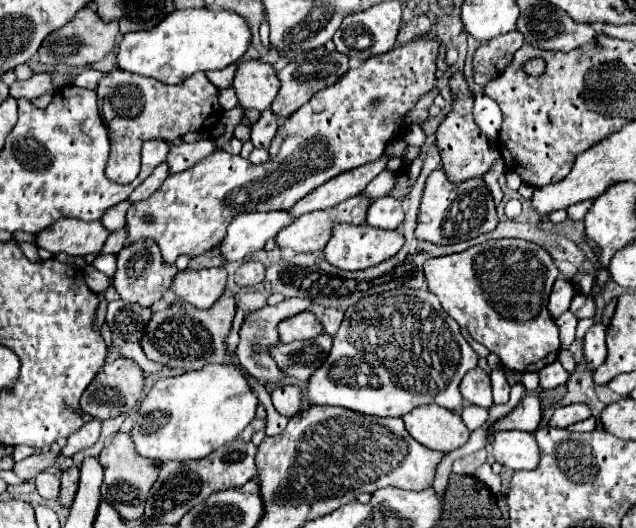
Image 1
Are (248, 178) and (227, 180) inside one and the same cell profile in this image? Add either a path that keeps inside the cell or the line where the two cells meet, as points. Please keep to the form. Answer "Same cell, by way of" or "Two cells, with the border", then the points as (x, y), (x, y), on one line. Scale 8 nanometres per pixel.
Same cell, by way of (238, 178)

